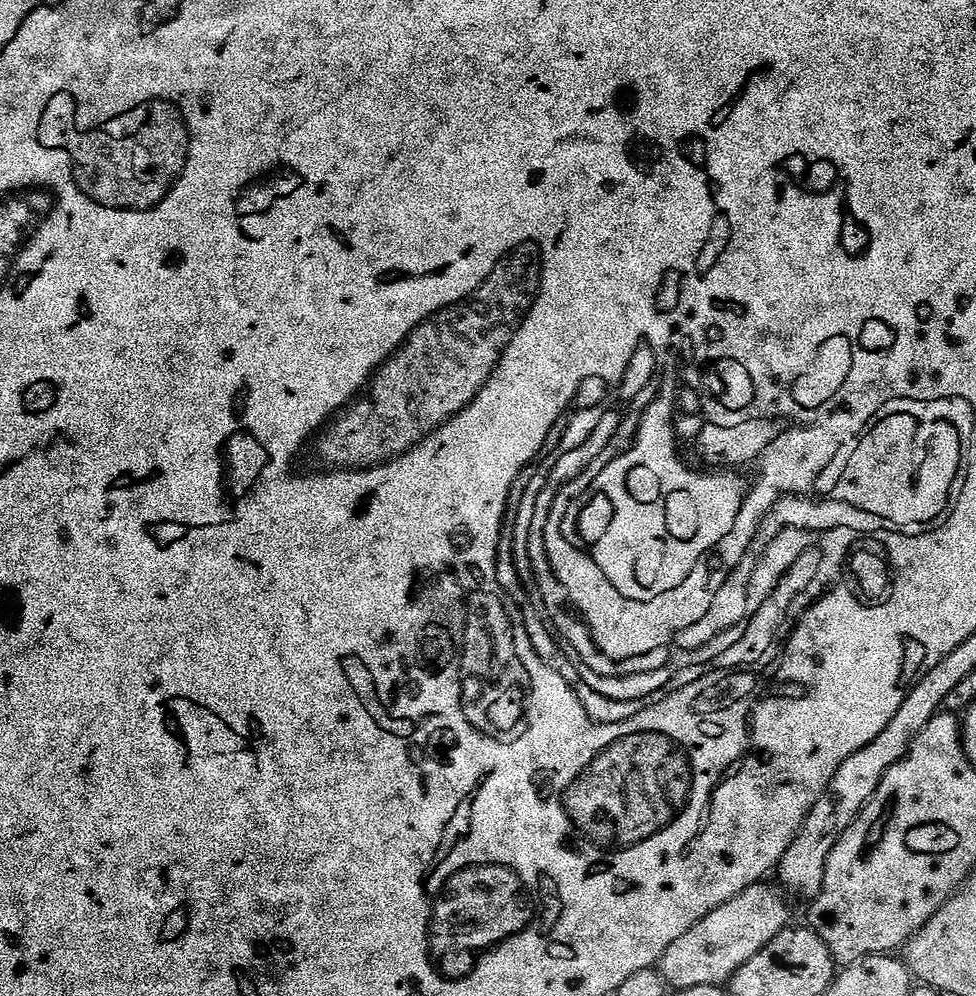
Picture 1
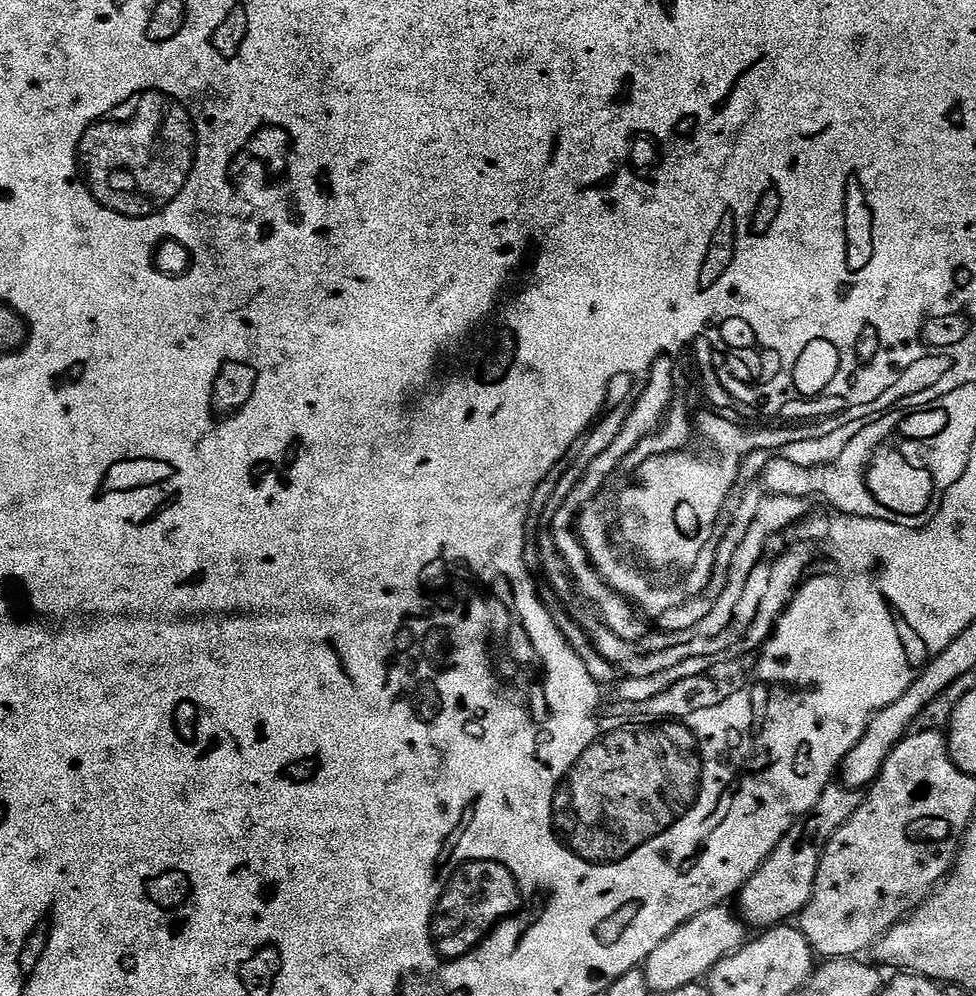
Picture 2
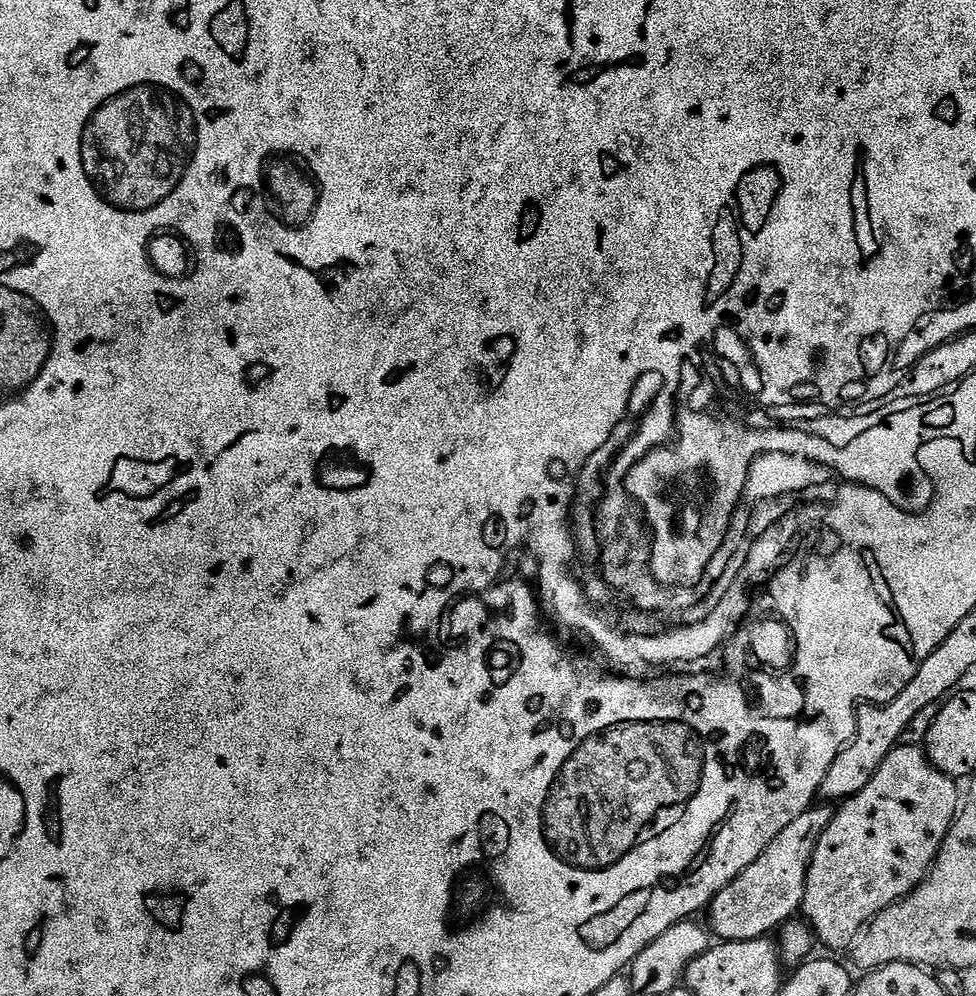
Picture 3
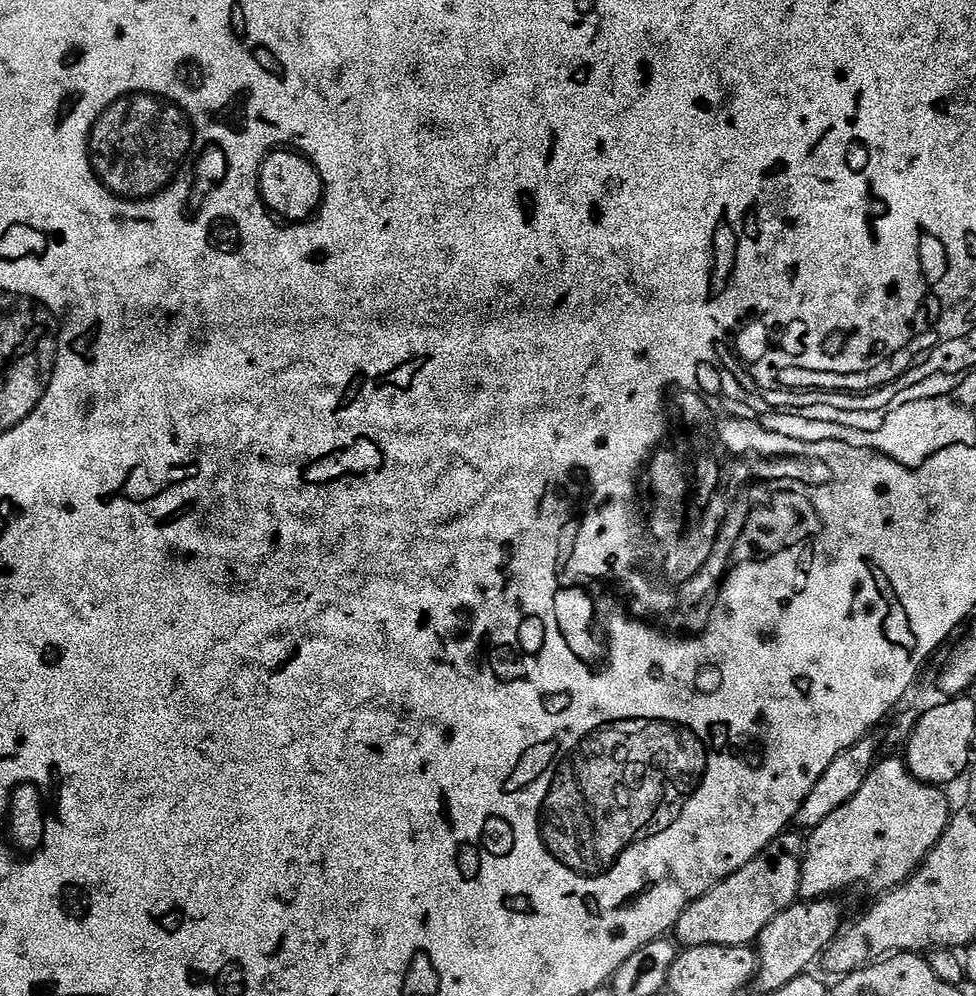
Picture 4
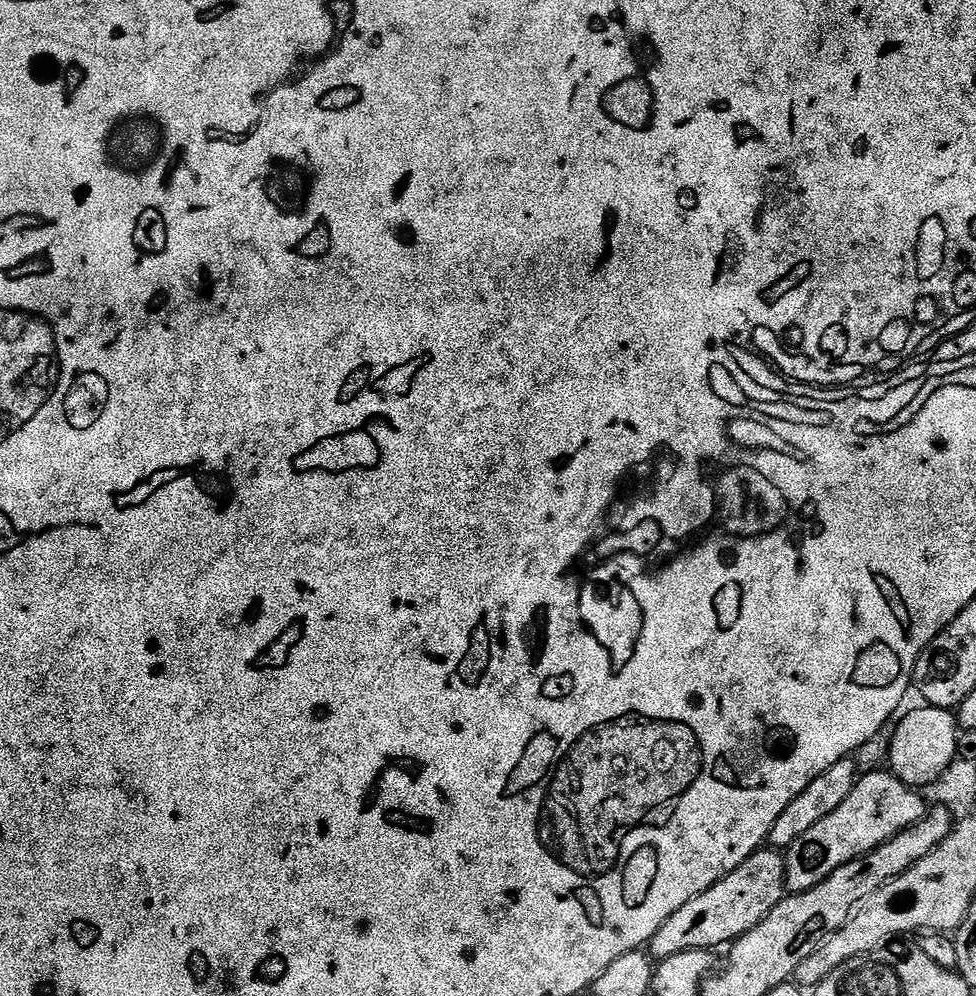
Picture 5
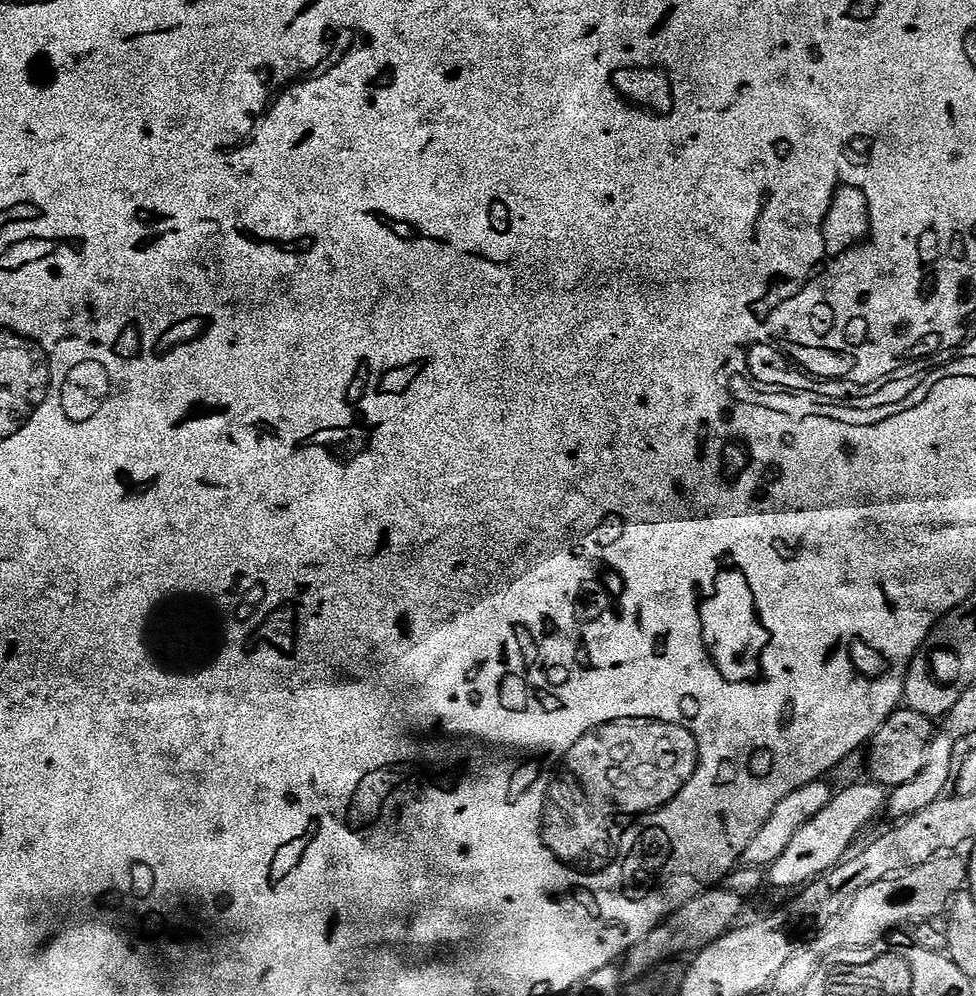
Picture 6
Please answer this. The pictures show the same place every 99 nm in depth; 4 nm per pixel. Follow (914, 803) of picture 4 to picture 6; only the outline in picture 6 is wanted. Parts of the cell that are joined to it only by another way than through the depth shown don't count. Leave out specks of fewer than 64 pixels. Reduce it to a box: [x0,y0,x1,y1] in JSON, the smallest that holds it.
[766,782,886,890]

